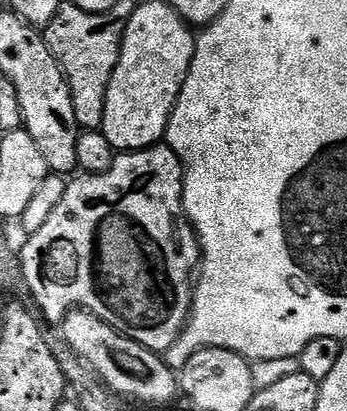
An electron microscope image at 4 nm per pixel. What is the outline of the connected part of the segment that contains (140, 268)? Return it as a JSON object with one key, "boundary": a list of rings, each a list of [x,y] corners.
{"boundary":[[[166,145],[147,147],[144,151],[125,151],[116,154],[113,165],[105,173],[100,175],[80,174],[79,179],[72,178],[65,189],[65,197],[61,197],[61,205],[53,209],[49,221],[37,229],[26,240],[23,251],[21,247],[21,262],[23,265],[23,282],[26,290],[31,290],[35,303],[39,306],[38,314],[44,320],[48,319],[49,324],[59,325],[67,318],[68,311],[82,309],[96,315],[101,321],[108,323],[114,331],[121,332],[125,337],[137,341],[145,349],[156,353],[165,353],[179,339],[179,334],[187,325],[187,318],[191,315],[191,297],[193,294],[193,272],[201,262],[199,249],[199,238],[187,220],[183,212],[183,162],[178,159],[171,148]]]}

